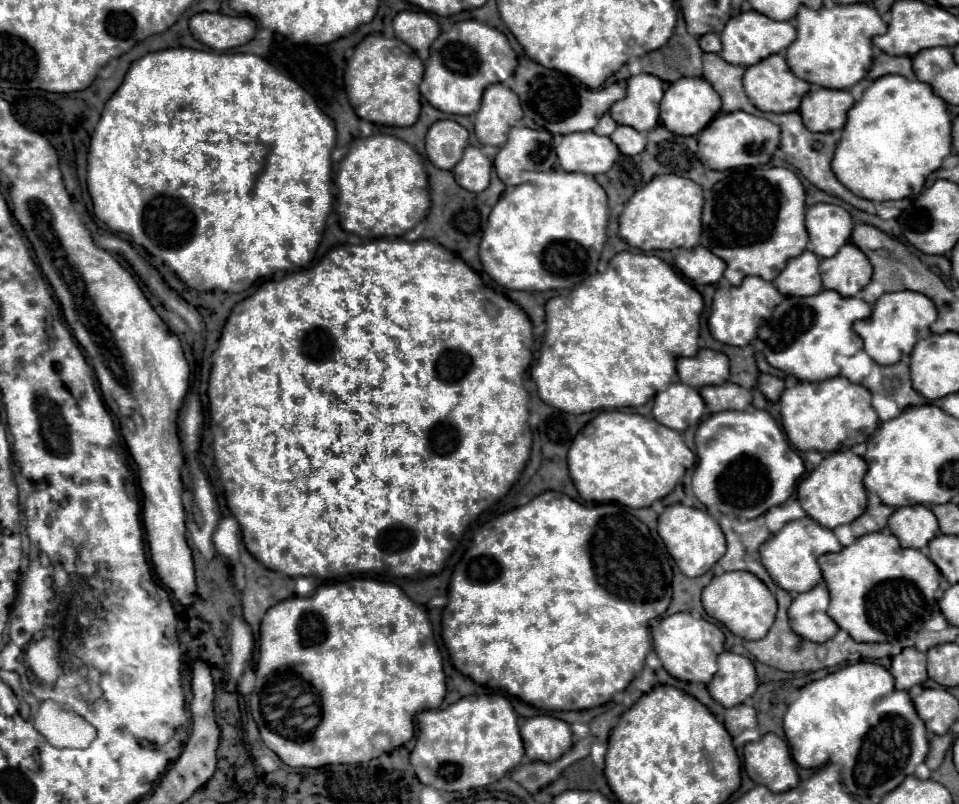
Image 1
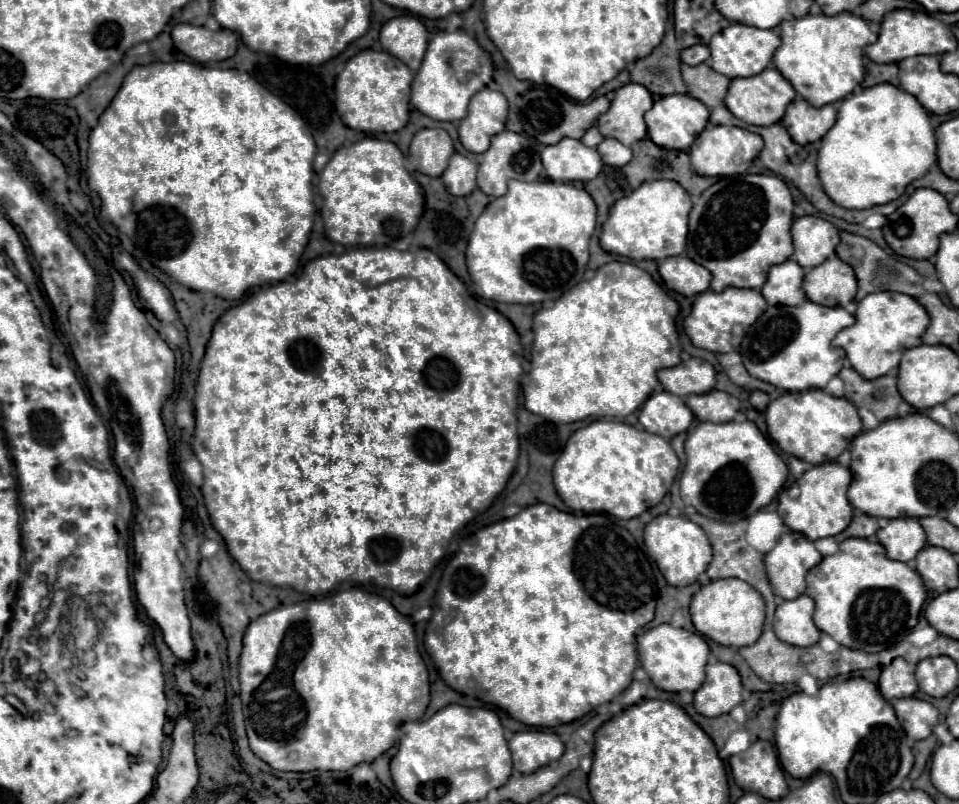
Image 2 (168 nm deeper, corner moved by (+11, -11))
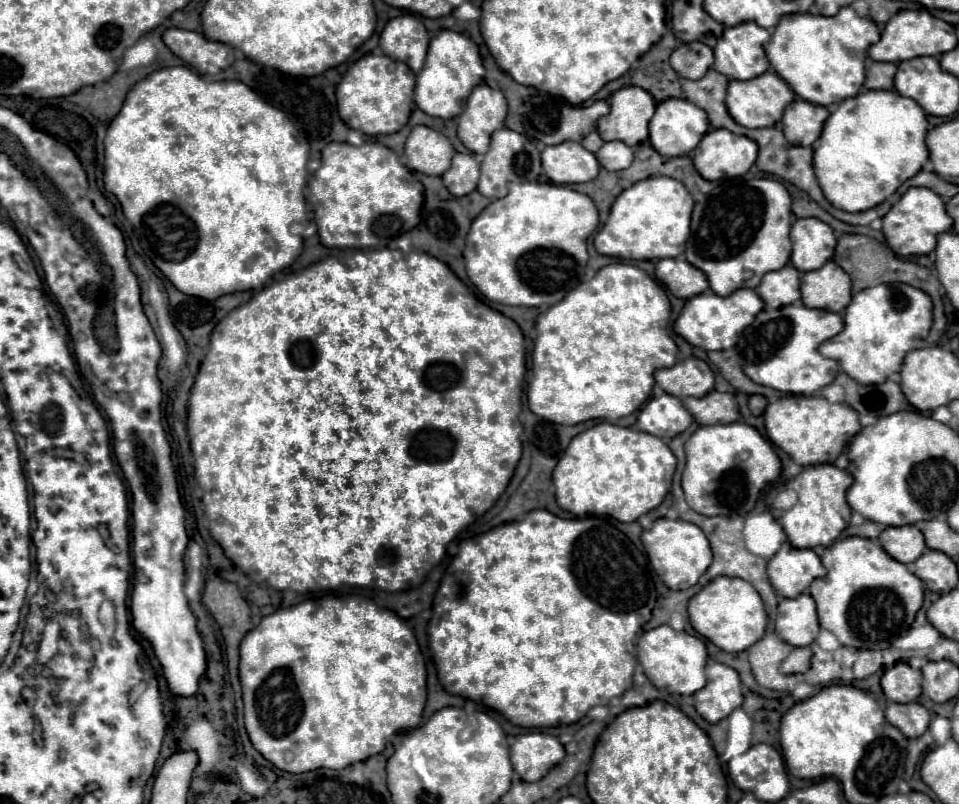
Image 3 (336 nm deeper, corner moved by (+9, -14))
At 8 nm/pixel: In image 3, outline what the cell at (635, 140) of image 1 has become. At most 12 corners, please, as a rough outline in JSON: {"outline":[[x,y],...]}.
{"outline":[[606,142],[598,162],[618,172],[632,164],[632,148],[624,142]]}

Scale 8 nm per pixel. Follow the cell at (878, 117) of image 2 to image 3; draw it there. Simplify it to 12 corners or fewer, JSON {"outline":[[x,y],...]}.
{"outline":[[862,90],[824,122],[814,172],[846,212],[928,160],[924,110]]}

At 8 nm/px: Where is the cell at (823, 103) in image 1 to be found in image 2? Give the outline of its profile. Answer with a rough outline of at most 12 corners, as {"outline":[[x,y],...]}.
{"outline":[[802,97],[782,125],[798,145],[820,141],[836,123],[834,105],[816,109]]}

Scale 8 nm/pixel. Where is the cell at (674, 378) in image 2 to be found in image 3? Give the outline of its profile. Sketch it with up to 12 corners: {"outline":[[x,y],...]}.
{"outline":[[700,358],[654,372],[656,384],[678,398],[704,396],[714,374]]}

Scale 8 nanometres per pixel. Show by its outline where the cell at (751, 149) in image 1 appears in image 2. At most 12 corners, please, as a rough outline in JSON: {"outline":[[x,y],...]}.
{"outline":[[708,125],[690,147],[704,177],[748,171],[764,141],[740,127]]}

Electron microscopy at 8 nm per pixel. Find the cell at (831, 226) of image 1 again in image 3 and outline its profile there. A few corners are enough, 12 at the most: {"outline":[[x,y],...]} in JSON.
{"outline":[[818,218],[790,230],[790,262],[800,272],[824,266],[836,236]]}

